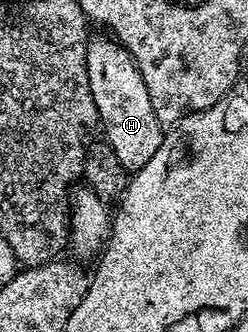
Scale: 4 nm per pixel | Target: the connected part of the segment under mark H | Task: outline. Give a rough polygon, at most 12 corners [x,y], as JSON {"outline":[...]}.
{"outline":[[90,37],[104,141],[127,172],[159,152],[161,121],[116,37]]}

